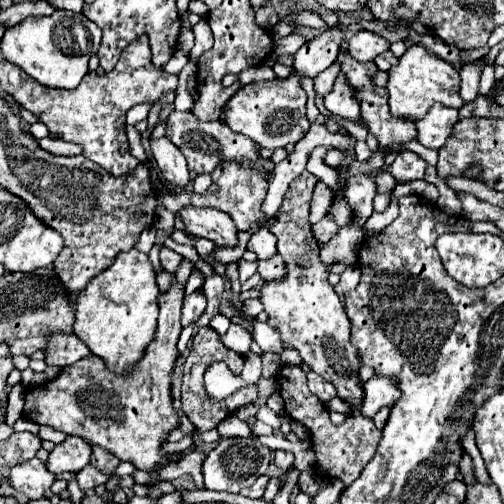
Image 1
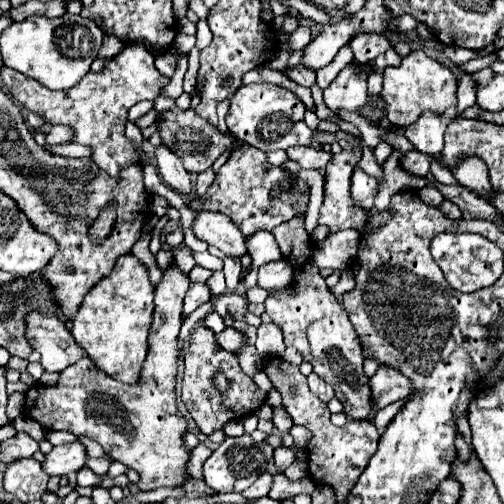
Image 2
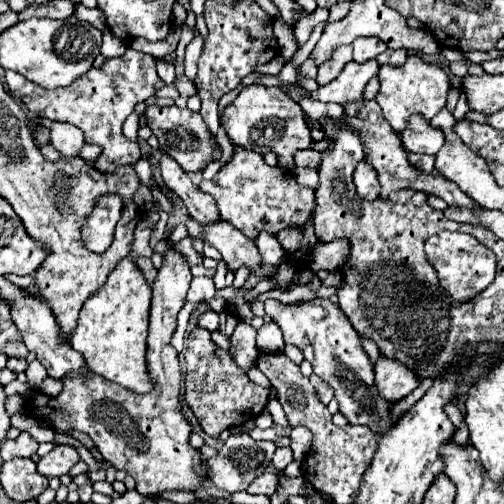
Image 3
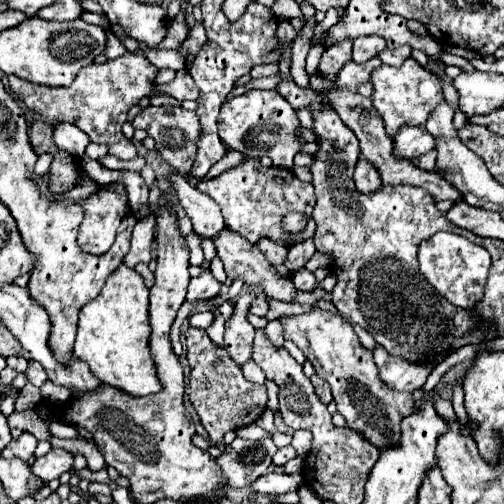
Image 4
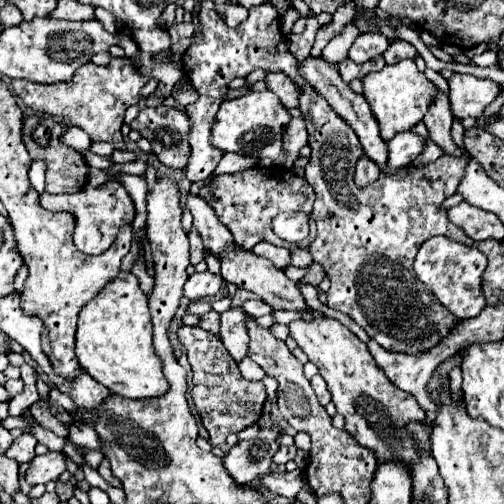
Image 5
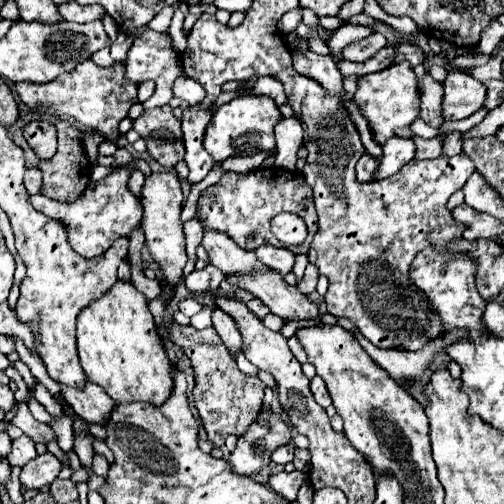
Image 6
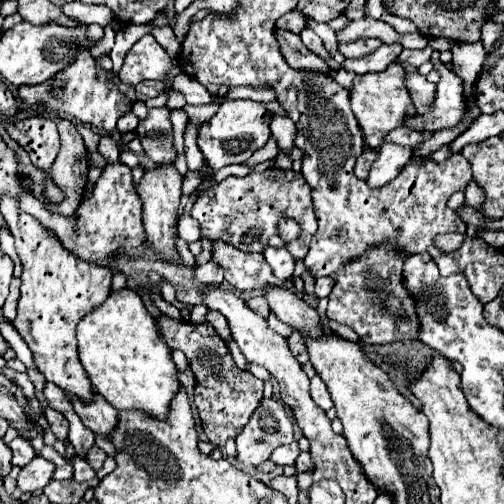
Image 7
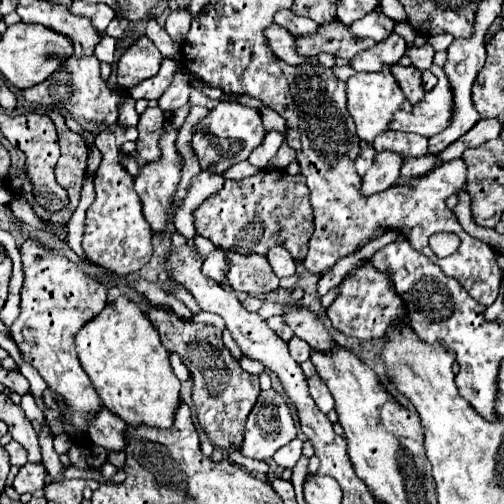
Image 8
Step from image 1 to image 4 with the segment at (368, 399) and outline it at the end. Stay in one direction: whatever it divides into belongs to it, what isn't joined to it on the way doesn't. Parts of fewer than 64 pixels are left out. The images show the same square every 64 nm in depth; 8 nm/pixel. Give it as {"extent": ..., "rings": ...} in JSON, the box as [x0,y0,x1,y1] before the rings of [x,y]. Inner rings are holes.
{"extent":[374,344,434,392],"rings":[[[380,344],[374,346],[374,362],[380,368],[380,378],[388,384],[388,388],[398,392],[414,392],[422,390],[428,374],[434,370],[432,364],[410,364],[408,360],[400,360],[398,356],[392,356],[380,348]]]}

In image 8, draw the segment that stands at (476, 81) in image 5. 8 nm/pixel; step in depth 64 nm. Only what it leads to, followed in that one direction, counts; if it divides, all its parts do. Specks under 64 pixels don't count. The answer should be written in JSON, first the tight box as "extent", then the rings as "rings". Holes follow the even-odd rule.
{"extent":[388,64,452,136],"rings":[[[432,64],[430,70],[438,78],[436,88],[428,96],[424,96],[424,102],[414,104],[412,112],[396,112],[396,116],[392,118],[392,128],[388,130],[434,136],[448,126],[452,116],[452,90],[440,66]]]}

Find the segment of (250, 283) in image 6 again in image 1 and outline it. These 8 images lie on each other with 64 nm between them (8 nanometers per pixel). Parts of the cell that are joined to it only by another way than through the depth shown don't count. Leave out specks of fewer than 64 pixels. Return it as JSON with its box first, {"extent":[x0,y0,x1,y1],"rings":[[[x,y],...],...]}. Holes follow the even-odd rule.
{"extent":[180,208,238,248],"rings":[[[182,208],[180,214],[188,232],[196,238],[208,238],[216,248],[238,246],[238,228],[228,214],[216,208]]]}

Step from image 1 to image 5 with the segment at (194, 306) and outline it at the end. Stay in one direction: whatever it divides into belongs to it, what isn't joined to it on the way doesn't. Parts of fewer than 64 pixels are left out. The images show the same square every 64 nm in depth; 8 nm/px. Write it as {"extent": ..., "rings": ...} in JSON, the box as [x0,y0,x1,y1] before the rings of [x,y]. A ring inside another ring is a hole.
{"extent":[184,270,224,300],"rings":[[[210,270],[194,272],[188,278],[188,282],[184,284],[184,296],[188,300],[200,300],[206,296],[214,296],[222,284],[224,284],[224,280],[220,274],[212,274]]]}

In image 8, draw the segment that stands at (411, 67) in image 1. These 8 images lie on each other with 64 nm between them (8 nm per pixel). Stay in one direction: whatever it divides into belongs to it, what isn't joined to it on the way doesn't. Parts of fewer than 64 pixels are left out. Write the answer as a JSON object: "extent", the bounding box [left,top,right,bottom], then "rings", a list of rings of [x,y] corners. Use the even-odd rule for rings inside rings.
{"extent":[346,66,410,146],"rings":[[[390,66],[382,68],[380,72],[358,72],[346,82],[346,98],[348,98],[348,112],[356,124],[356,132],[362,142],[372,146],[372,140],[386,132],[396,110],[410,110],[406,96],[402,94],[398,82],[390,74]]]}

